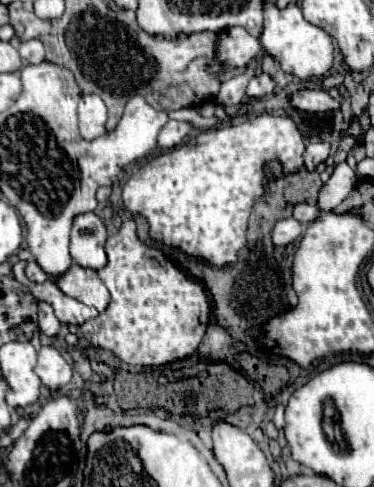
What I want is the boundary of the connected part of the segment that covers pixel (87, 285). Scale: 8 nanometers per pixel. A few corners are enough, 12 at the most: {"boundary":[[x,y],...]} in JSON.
{"boundary":[[73,265],[57,287],[103,313],[111,301],[97,271]]}

